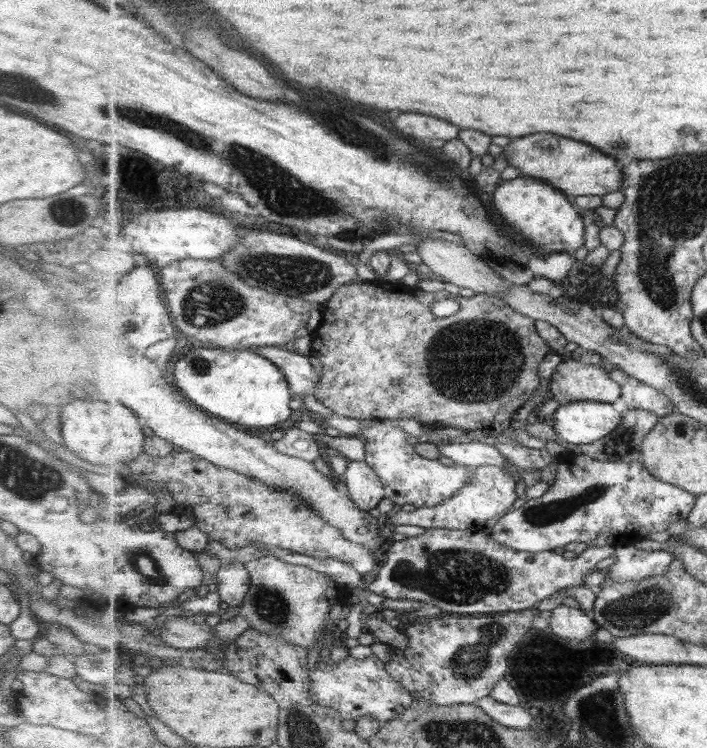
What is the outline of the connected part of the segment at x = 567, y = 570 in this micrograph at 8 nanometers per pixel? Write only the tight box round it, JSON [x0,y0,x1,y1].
[367,528,616,615]

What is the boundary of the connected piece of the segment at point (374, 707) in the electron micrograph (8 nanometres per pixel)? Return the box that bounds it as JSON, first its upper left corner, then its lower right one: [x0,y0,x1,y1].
[310,654,414,724]

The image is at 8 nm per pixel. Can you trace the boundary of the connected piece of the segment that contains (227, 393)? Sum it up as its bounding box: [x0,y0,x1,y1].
[169,348,295,428]

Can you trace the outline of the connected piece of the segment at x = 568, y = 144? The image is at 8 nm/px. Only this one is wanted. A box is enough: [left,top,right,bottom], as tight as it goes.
[502,134,624,196]

